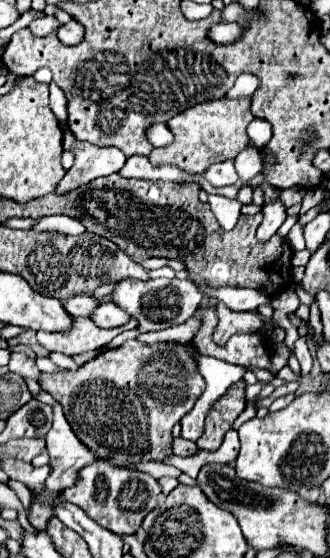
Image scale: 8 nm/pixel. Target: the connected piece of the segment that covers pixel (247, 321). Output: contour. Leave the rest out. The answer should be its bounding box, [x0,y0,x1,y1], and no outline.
[214,303,264,345]

